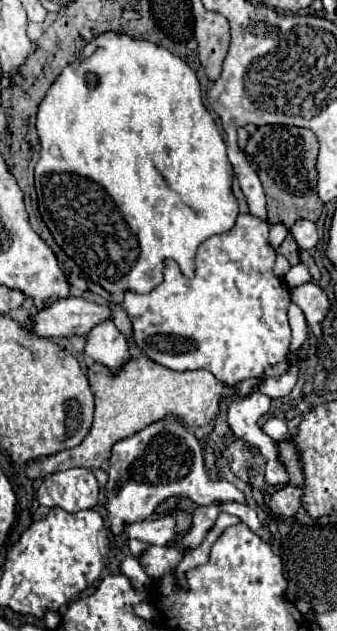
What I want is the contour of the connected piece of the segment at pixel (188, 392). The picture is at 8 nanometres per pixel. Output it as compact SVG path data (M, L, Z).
M138 357L138 359L132 359L128 361L114 377L108 373L106 367L98 365L98 363L92 363L88 367L88 381L90 381L90 387L92 387L92 393L96 397L96 413L94 413L94 425L88 433L88 437L74 449L68 449L68 451L60 451L56 455L50 455L50 457L44 457L44 459L36 459L32 463L28 463L26 467L26 475L28 479L36 481L38 477L44 479L52 473L58 473L58 471L64 471L64 469L70 469L70 467L88 467L90 471L94 469L100 469L108 459L110 459L110 447L114 445L114 441L120 441L122 437L128 437L130 433L136 433L138 429L144 429L146 425L154 423L154 421L160 421L162 417L166 417L166 413L174 413L180 421L186 421L186 425L194 427L194 425L206 425L214 419L214 415L218 413L218 401L220 397L230 397L230 395L238 395L238 397L246 397L250 393L254 393L258 389L258 383L260 381L244 381L242 385L236 385L234 389L226 389L220 381L214 379L212 373L206 373L204 369L202 371L172 371L172 369L166 369L146 357Z

